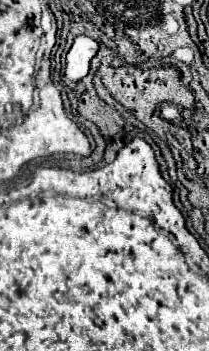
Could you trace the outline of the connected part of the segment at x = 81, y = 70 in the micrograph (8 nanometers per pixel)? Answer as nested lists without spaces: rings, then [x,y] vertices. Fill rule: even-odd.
[[[76,36],[66,56],[66,78],[72,82],[82,80],[90,70],[90,60],[98,52],[98,42],[88,36]]]

